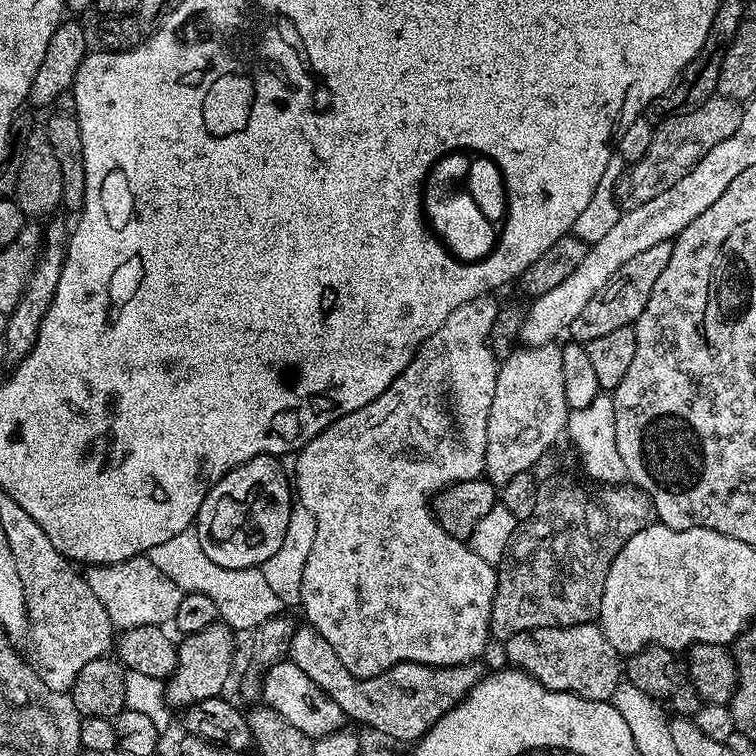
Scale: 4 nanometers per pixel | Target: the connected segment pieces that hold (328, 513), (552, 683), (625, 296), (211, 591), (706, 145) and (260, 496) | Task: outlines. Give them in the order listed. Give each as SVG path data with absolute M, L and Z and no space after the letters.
M489 294L474 298L474 302L466 302L466 306L458 306L450 318L414 354L414 358L394 378L394 382L374 402L338 418L322 434L318 434L305 448L295 453L296 476L294 472L294 488L298 493L298 500L306 505L317 523L317 533L310 556L306 559L306 566L302 577L300 604L308 615L307 623L334 646L334 654L342 658L342 666L350 670L361 680L382 674L390 670L390 666L398 666L406 662L415 664L429 664L435 668L458 666L479 661L484 647L490 641L490 610L494 606L498 572L493 565L486 563L465 541L454 538L437 522L432 514L430 501L440 489L448 484L457 484L459 480L479 480L485 475L486 462L486 422L490 418L490 402L494 402L494 382L498 361L488 344L490 326L494 326L494 318L498 318L501 305L495 295Z
M596 622L562 626L561 628L535 628L529 632L519 632L503 641L502 648L508 655L507 663L509 665L527 672L542 686L555 692L569 692L587 700L611 701L614 690L622 682L621 654L618 650L614 650L614 646L610 646L606 634Z
M667 240L658 242L658 246L650 246L650 250L642 250L642 254L634 254L634 258L630 258L630 262L622 266L622 270L614 273L610 282L606 282L606 286L602 286L602 290L598 290L598 294L594 294L590 302L586 302L584 309L578 313L578 318L574 318L570 329L571 339L577 344L585 345L622 326L635 325L642 310L646 310L650 294L654 294L654 282L658 282L662 270L666 270L666 262L670 262L671 253L672 241Z
M194 528L152 547L146 555L183 593L198 592L212 598L217 604L219 617L233 631L259 629L265 622L283 613L283 602L269 587L260 568L220 566L202 549L201 539Z
M714 95L694 110L668 114L663 119L661 124L655 125L656 133L650 142L650 150L646 150L644 157L620 177L616 198L621 209L642 206L642 202L658 198L662 190L670 190L674 182L682 182L682 178L686 178L686 174L690 174L694 166L698 166L698 162L706 158L714 146L718 146L718 142L726 142L726 138L738 130L738 122L742 122L742 108L737 101Z
M255 456L232 468L208 492L212 495L212 504L228 504L228 512L244 512L244 532L276 532L279 547L286 536L294 503L289 473L287 476L280 464L283 463L275 456Z

